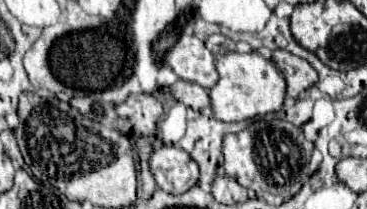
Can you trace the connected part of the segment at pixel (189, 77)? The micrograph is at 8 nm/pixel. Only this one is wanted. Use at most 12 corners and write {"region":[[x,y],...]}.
{"region":[[183,33],[165,61],[178,81],[211,89],[219,81],[213,53]]}

